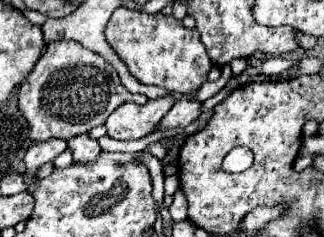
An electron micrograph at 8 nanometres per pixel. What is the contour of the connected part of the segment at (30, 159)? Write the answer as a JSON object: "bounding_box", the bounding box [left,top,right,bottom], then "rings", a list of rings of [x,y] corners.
{"bounding_box":[25,138,67,192],"rings":[[[51,138],[45,142],[33,142],[33,146],[25,154],[25,166],[27,166],[27,178],[29,178],[29,192],[35,190],[35,172],[41,164],[55,160],[63,150],[67,148],[67,142],[63,138]]]}

